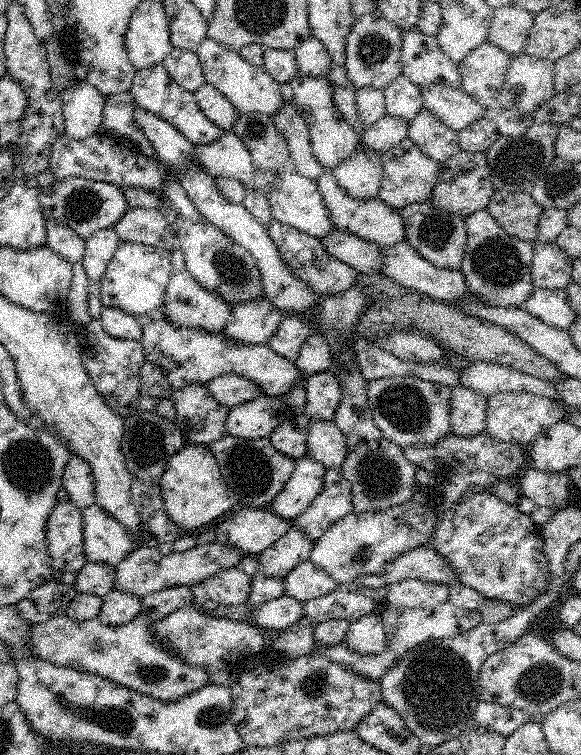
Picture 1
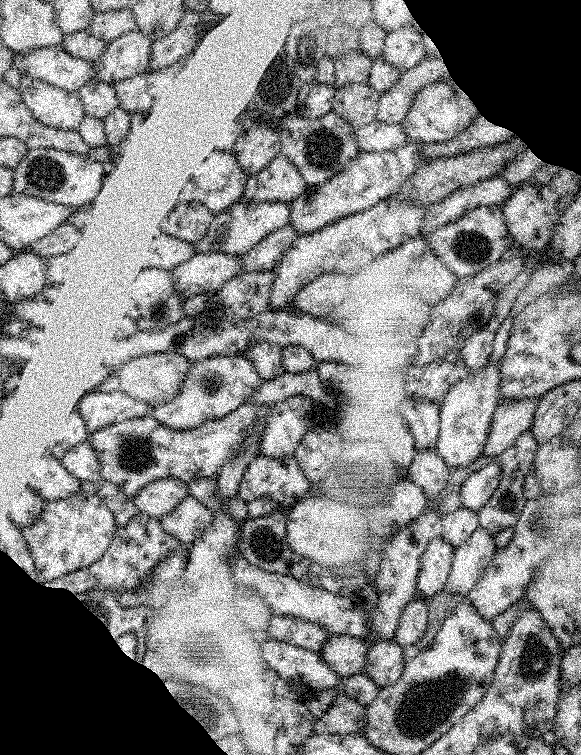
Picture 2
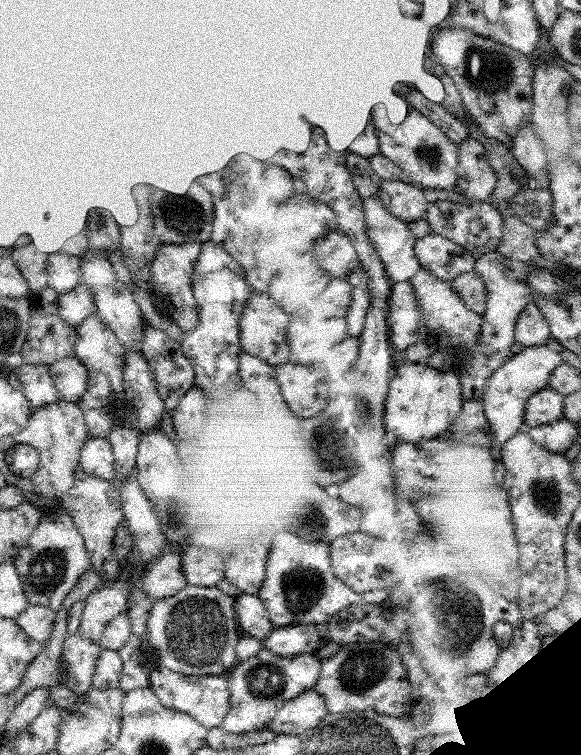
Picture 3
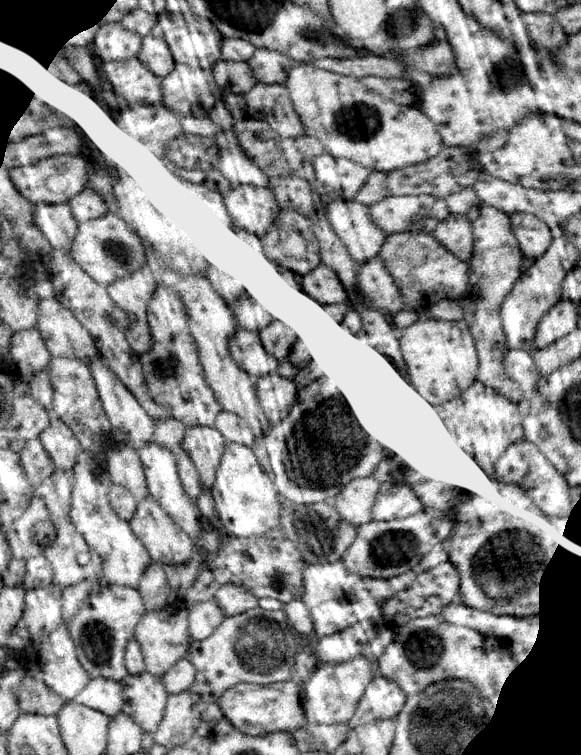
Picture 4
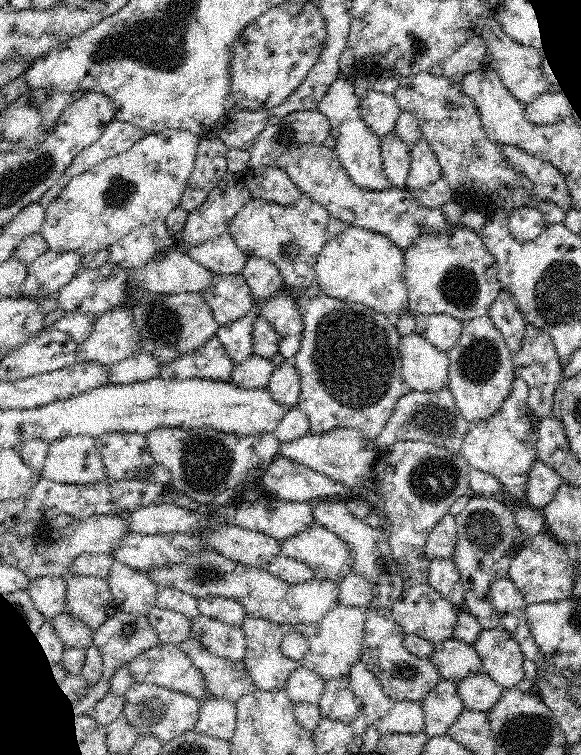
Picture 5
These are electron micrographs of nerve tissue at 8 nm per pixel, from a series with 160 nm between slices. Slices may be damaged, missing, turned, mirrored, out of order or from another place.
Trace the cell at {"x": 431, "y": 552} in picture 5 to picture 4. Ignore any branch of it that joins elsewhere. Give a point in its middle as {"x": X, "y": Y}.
{"x": 233, "y": 599}

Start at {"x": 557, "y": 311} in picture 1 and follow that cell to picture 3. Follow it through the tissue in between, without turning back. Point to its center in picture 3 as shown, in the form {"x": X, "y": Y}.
{"x": 77, "y": 306}

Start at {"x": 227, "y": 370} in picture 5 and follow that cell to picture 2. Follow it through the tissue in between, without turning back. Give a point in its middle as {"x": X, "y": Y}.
{"x": 423, "y": 419}

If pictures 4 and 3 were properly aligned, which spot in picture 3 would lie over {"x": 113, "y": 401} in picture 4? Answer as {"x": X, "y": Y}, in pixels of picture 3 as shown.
{"x": 127, "y": 351}

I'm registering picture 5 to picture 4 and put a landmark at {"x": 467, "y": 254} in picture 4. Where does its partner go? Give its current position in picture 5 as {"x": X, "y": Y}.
{"x": 293, "y": 184}

